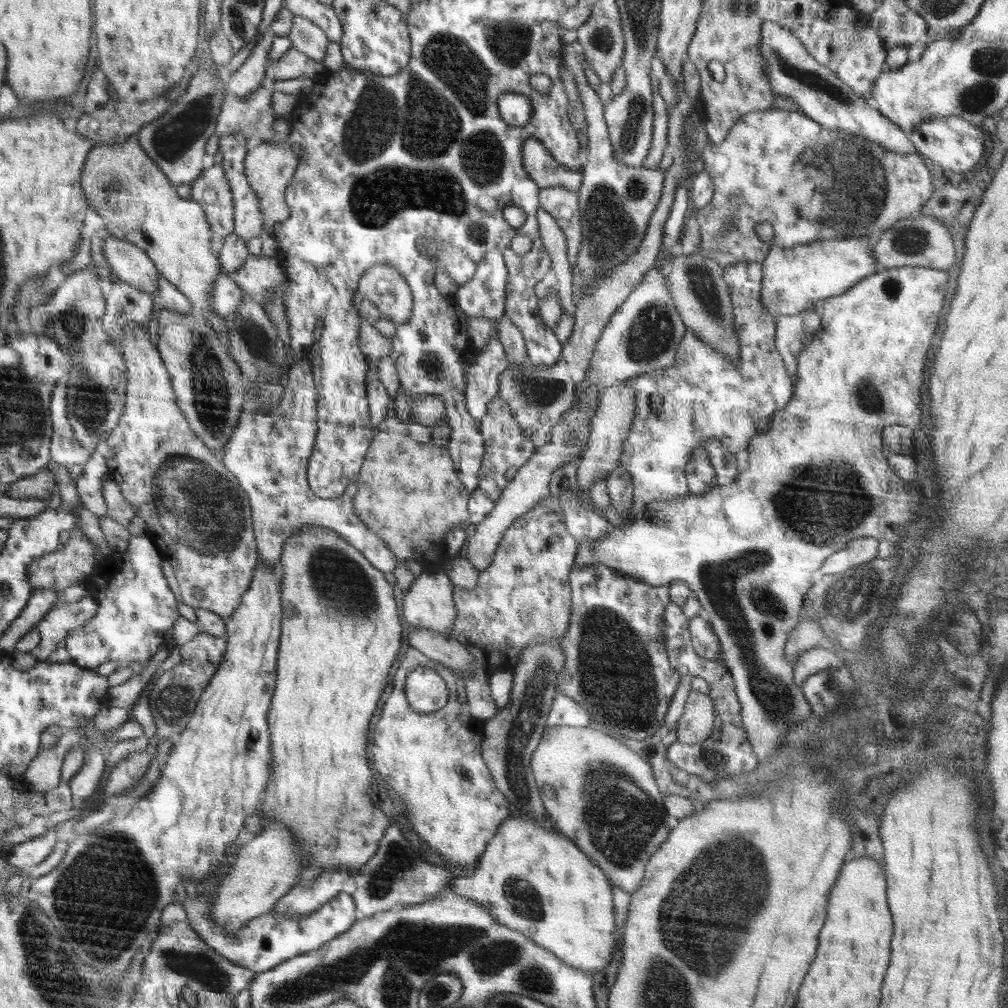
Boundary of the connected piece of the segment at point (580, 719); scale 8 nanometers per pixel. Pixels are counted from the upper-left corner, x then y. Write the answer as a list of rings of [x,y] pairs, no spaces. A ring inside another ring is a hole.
[[[556,693],[545,726],[586,727],[588,726],[588,714],[573,698]]]

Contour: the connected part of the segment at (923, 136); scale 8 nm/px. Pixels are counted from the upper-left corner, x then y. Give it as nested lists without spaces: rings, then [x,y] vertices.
[[[950,115],[946,119],[928,119],[912,130],[907,130],[914,149],[924,158],[930,158],[947,173],[966,174],[984,157],[982,126],[969,123],[960,117]]]

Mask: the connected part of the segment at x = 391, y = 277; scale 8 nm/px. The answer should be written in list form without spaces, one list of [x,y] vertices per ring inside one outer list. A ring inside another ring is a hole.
[[[377,264],[368,268],[359,280],[357,291],[354,296],[353,306],[360,307],[362,300],[370,300],[381,312],[381,318],[391,320],[398,326],[409,321],[413,309],[413,296],[409,284],[404,275],[392,264]]]

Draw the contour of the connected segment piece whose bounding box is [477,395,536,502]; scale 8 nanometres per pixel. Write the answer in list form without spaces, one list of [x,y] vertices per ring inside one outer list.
[[[498,395],[488,403],[488,410],[480,420],[479,430],[484,437],[484,456],[478,472],[477,487],[487,498],[496,502],[502,496],[502,489],[513,479],[512,466],[518,472],[518,468],[520,470],[520,466],[526,464],[536,448],[522,432],[522,427],[510,412],[508,403]]]

